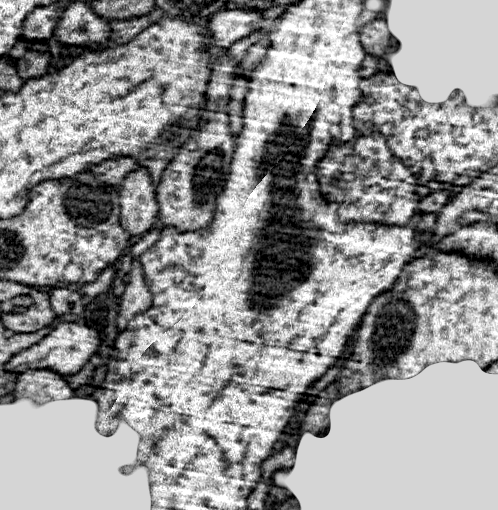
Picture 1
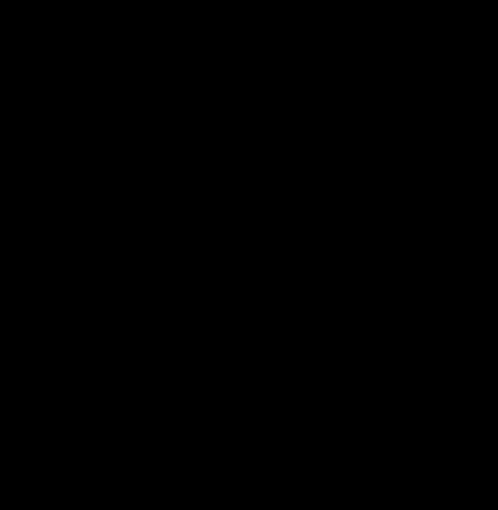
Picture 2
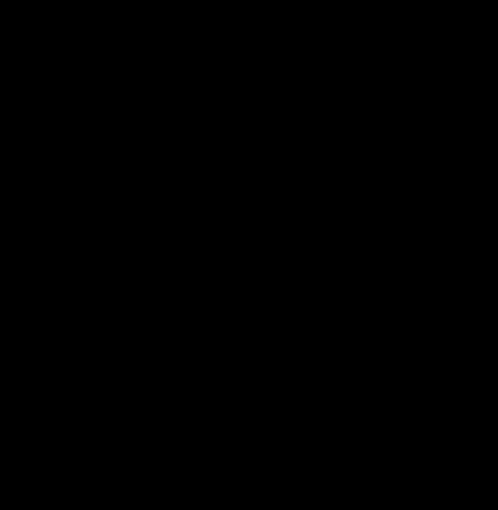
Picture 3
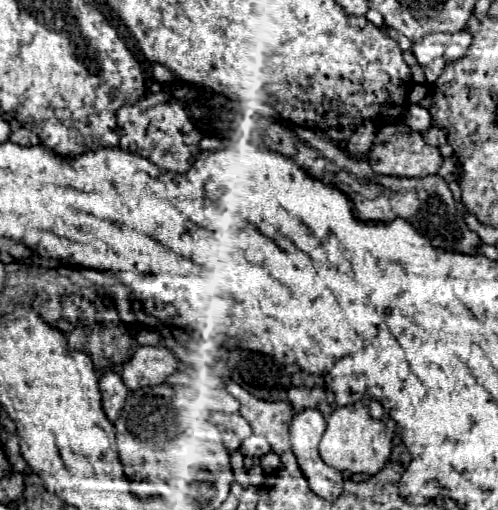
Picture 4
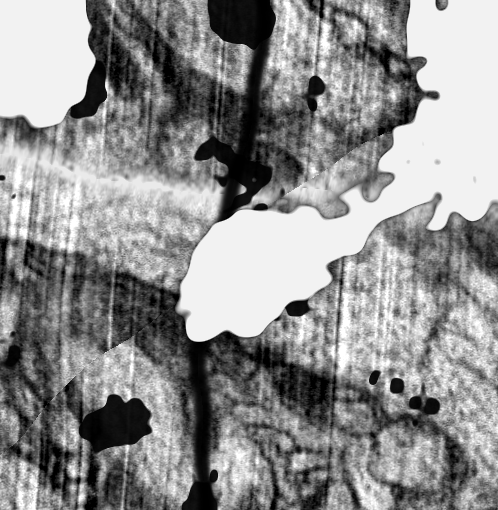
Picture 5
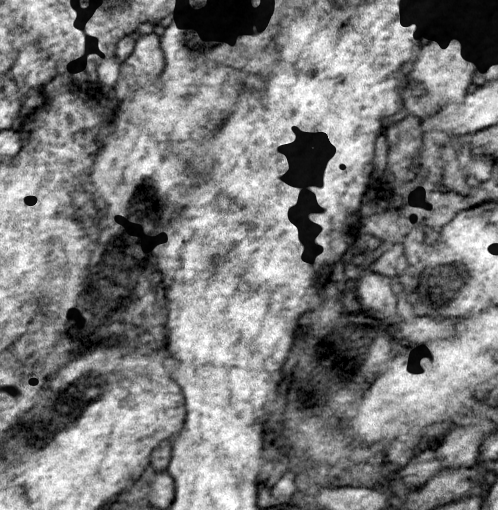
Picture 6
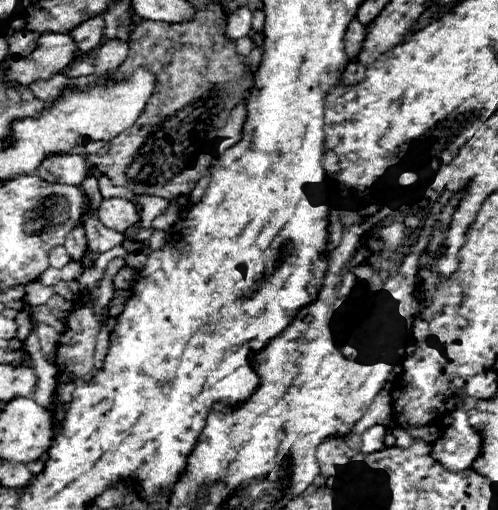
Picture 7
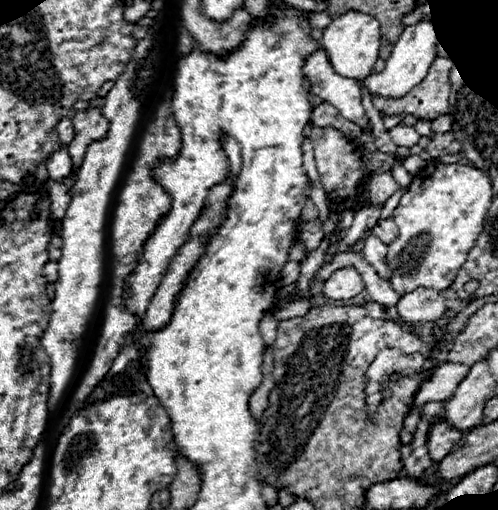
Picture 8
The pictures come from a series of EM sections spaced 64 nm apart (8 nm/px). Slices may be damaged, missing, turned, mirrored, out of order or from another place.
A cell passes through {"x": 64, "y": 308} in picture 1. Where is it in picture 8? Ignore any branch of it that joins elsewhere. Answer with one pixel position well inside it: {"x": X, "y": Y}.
{"x": 374, "y": 250}

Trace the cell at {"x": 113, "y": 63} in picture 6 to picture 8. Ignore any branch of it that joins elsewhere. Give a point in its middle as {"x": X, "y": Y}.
{"x": 59, "y": 166}

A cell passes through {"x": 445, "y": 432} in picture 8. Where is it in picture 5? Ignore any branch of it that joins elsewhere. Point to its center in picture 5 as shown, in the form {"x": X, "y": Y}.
{"x": 30, "y": 405}

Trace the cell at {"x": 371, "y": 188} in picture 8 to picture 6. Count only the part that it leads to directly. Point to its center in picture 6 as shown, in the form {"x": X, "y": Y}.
{"x": 453, "y": 199}

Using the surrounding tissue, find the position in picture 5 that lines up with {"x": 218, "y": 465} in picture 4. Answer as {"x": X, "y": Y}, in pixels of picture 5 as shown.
{"x": 262, "y": 480}

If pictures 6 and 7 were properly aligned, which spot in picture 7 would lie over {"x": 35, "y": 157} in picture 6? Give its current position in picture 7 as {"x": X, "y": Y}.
{"x": 456, "y": 368}

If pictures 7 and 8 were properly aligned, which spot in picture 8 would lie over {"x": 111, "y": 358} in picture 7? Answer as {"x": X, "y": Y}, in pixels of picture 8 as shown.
{"x": 297, "y": 150}

